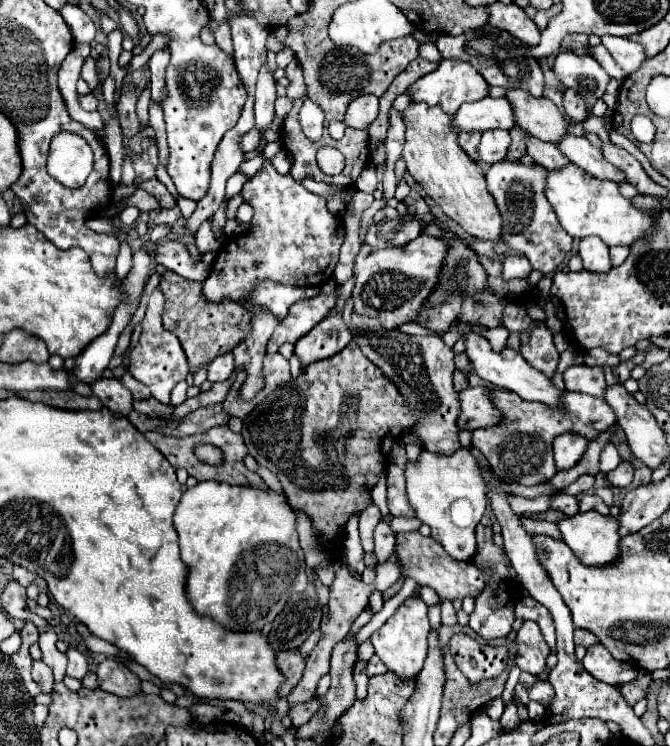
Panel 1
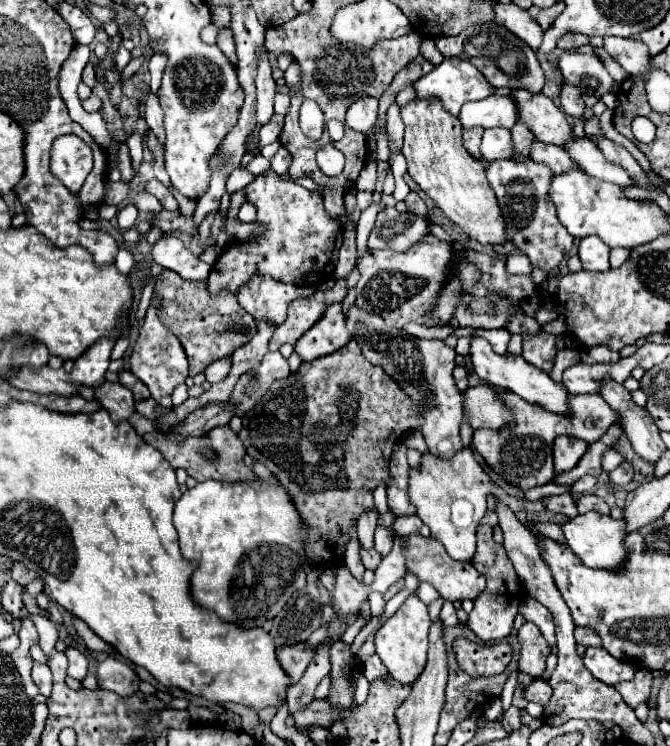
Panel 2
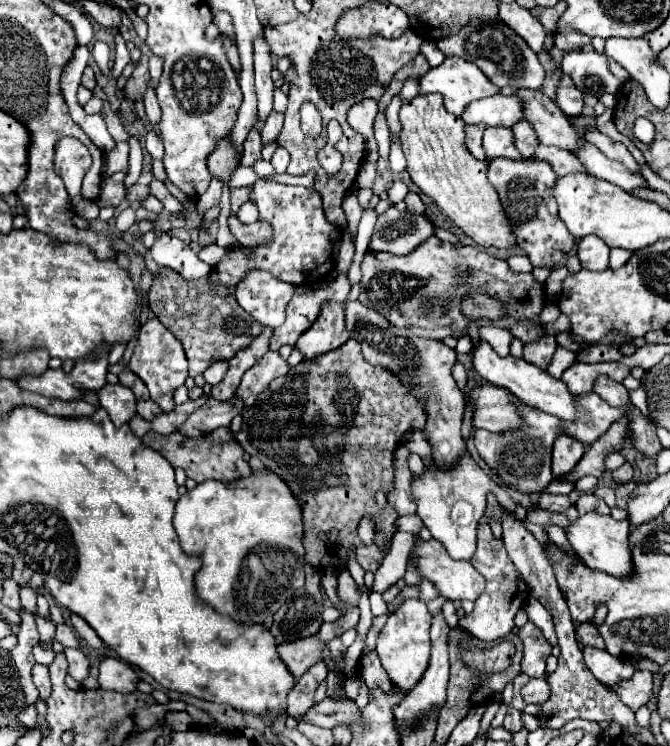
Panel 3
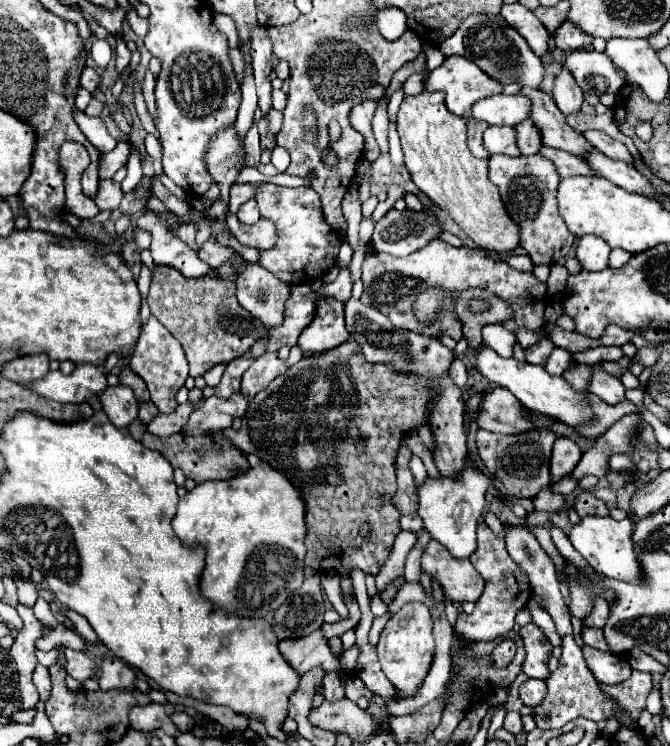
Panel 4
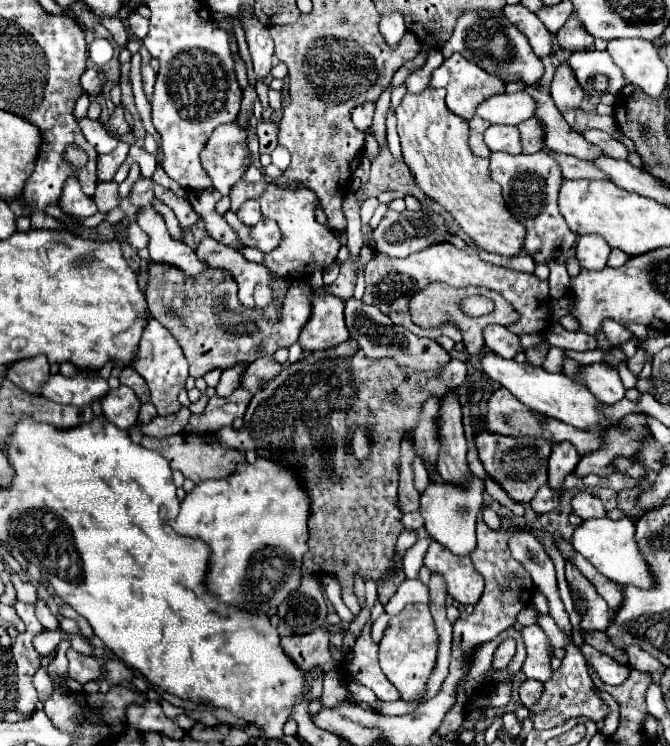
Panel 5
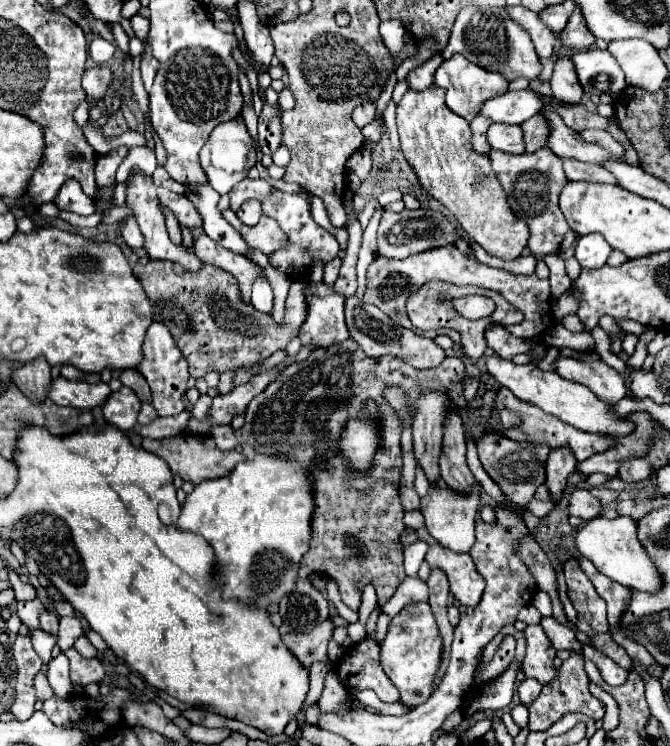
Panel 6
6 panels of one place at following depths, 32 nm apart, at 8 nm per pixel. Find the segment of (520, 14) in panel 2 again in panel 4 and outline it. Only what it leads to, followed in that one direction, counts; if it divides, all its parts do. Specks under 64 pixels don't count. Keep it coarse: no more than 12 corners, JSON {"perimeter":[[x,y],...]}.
{"perimeter":[[504,4],[502,16],[526,38],[536,56],[552,36],[522,4]]}

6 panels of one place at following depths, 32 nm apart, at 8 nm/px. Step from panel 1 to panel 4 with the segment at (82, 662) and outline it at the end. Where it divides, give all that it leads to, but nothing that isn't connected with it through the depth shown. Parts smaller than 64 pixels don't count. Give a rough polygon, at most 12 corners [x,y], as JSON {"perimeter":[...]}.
{"perimeter":[[66,648],[66,672],[74,680],[96,676],[96,662]]}

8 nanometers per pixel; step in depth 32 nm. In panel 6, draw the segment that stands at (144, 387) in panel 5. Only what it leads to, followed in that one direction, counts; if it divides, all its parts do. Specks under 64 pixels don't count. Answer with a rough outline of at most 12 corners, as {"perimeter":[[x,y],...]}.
{"perimeter":[[122,370],[120,382],[142,402],[152,402],[148,382],[138,370]]}

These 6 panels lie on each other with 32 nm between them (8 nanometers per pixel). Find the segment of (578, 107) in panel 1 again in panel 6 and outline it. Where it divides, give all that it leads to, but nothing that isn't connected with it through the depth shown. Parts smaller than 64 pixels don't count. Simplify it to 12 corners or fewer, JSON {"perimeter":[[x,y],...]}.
{"perimeter":[[558,56],[550,80],[554,100],[578,104],[582,86],[570,56]]}

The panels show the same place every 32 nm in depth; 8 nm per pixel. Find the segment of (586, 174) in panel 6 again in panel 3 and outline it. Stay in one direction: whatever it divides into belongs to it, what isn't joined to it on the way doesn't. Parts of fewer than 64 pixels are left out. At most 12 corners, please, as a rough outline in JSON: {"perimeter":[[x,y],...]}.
{"perimeter":[[538,144],[534,156],[548,160],[558,176],[586,172],[572,152]]}

